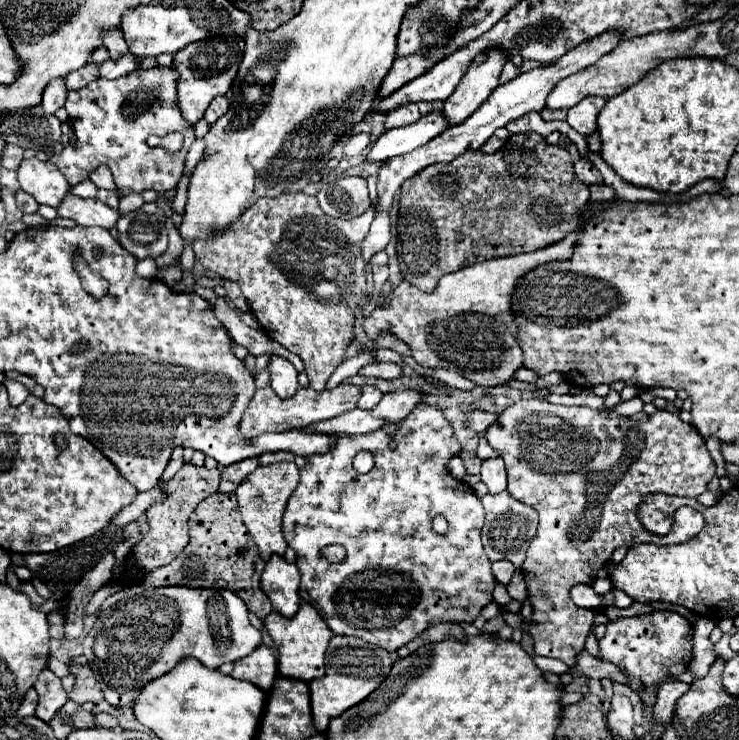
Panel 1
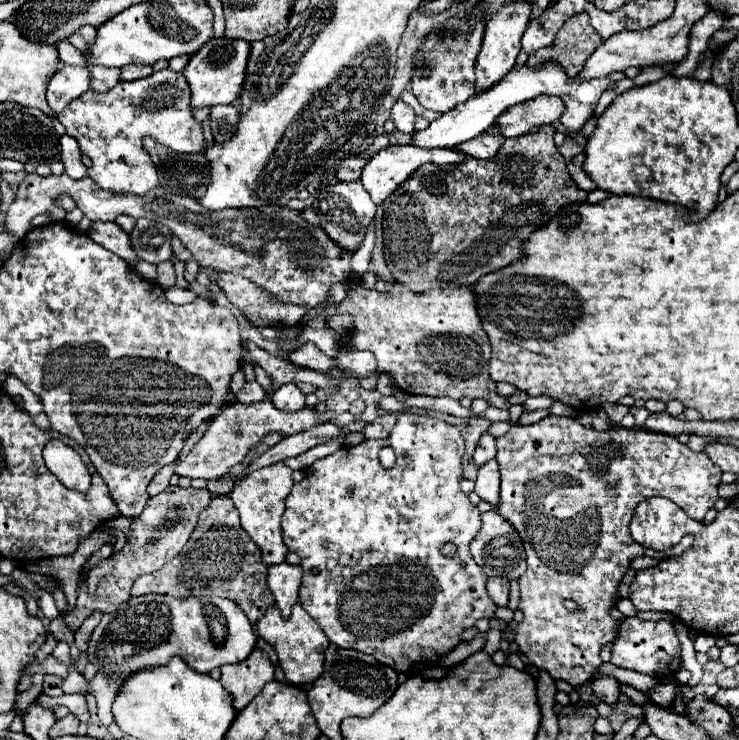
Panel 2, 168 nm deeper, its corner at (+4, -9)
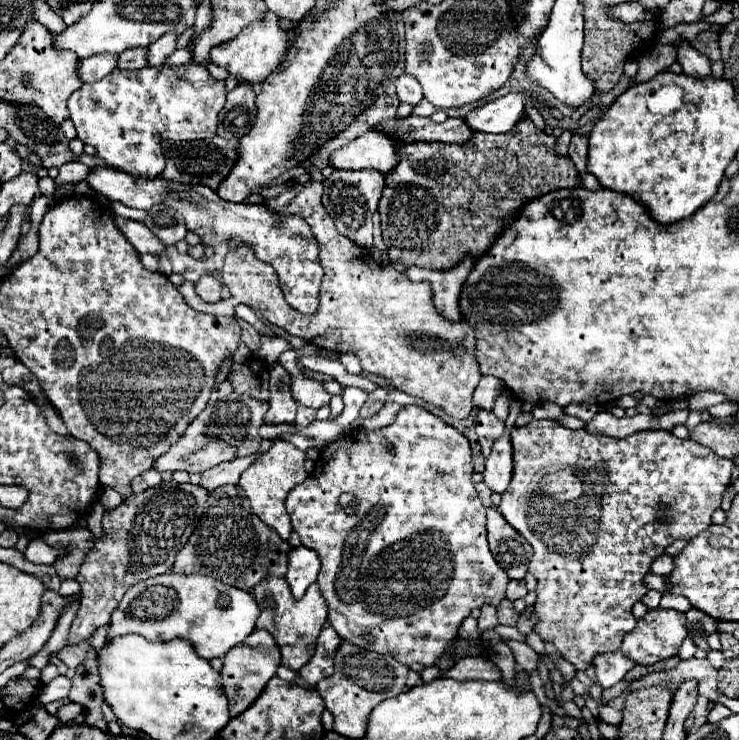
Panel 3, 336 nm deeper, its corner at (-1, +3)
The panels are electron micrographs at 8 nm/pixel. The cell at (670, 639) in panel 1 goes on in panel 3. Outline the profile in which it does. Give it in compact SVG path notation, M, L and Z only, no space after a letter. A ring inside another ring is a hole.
M656 608L656 610L648 610L642 618L638 618L636 628L624 636L620 652L624 652L624 656L628 656L638 664L656 664L660 660L676 656L686 636L688 636L688 628L686 628L686 616L682 612Z

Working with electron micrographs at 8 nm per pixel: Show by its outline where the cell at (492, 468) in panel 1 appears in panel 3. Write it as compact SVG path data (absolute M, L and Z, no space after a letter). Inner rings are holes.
M506 428L506 434L494 442L492 452L486 458L484 484L492 492L502 494L510 478L512 478L512 444L510 444L510 428Z

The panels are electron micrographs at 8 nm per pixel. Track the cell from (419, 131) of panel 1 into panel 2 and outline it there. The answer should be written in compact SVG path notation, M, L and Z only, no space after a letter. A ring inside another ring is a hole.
M547 60L539 66L513 66L509 70L509 74L505 74L495 88L489 88L489 92L479 92L473 98L469 98L467 102L459 104L457 108L453 108L451 112L443 114L441 118L437 118L435 122L429 124L429 128L415 132L411 144L419 146L419 148L451 148L453 144L461 144L467 142L475 136L479 136L481 132L485 132L487 128L491 128L491 124L497 120L497 116L501 112L505 112L507 108L511 108L513 104L525 102L529 100L529 94L549 94L549 96L559 96L565 104L565 112L561 116L561 124L569 130L569 132L579 132L583 128L583 124L593 116L595 106L601 98L601 94L607 90L607 86L611 82L619 82L623 80L625 74L623 72L613 72L611 76L603 78L603 80L577 80L577 78L569 78L565 74L565 70L555 62L555 60Z

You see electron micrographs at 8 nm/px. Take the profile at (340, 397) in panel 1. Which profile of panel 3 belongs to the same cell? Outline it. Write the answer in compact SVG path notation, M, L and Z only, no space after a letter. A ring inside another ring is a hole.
M232 392L228 398L216 400L202 414L198 414L194 422L186 428L182 438L176 444L172 444L170 450L154 462L154 468L162 472L176 472L176 470L204 472L220 462L230 462L240 456L250 456L260 448L258 428L262 426L262 418L266 412L268 412L268 402Z

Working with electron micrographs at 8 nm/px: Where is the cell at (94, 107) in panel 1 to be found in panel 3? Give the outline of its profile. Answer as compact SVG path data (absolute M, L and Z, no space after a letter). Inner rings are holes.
M182 64L182 66L146 66L132 72L114 70L94 84L84 84L68 98L70 118L76 126L76 134L84 144L96 148L96 154L106 166L124 170L134 178L156 178L162 174L164 154L162 140L193 141L212 138L216 134L218 112L226 102L224 82L214 80L204 64Z

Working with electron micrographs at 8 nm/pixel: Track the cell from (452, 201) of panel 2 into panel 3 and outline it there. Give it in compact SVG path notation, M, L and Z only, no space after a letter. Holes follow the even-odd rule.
M526 115L522 122L506 134L476 134L464 144L410 142L398 152L400 162L390 176L378 204L382 216L382 238L388 246L392 262L404 266L420 266L428 270L450 270L470 258L474 264L490 250L494 240L512 226L520 210L534 198L560 188L578 188L582 178L570 160L556 152L556 136L536 128Z

